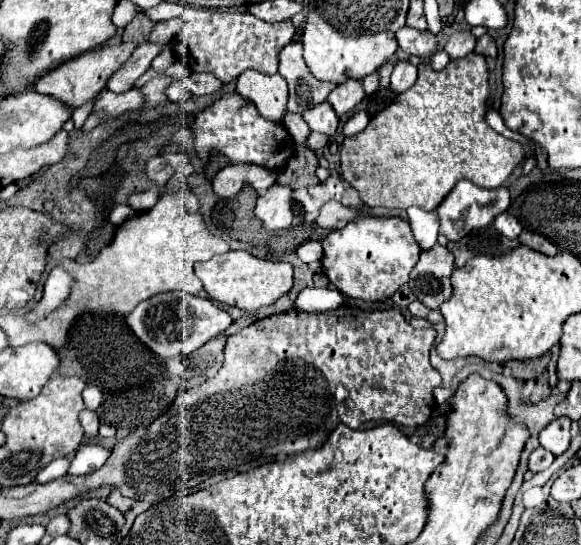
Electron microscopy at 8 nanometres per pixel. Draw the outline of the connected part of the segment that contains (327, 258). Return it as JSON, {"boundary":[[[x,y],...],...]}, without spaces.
{"boundary":[[[358,212],[344,228],[330,232],[324,240],[322,266],[330,282],[350,298],[376,302],[392,296],[408,282],[412,268],[420,258],[420,246],[410,226],[402,218],[386,218]]]}

